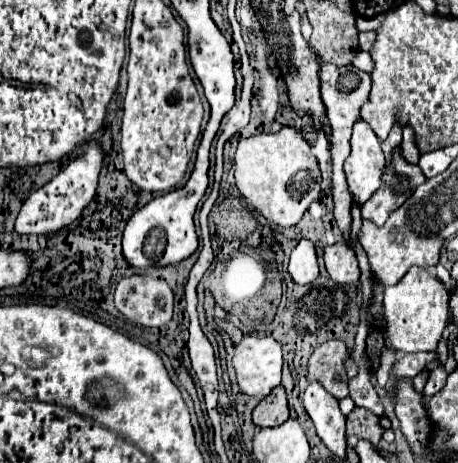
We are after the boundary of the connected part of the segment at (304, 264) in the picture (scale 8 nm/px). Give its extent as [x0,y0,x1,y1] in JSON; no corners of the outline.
[287,240,319,284]

